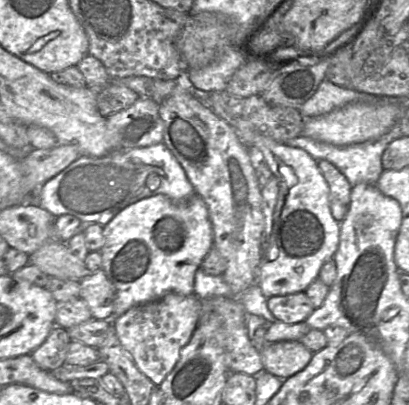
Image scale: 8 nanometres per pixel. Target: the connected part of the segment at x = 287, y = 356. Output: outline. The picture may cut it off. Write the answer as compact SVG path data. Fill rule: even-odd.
M300 341L271 343L260 350L264 371L282 380L302 371L313 353Z

